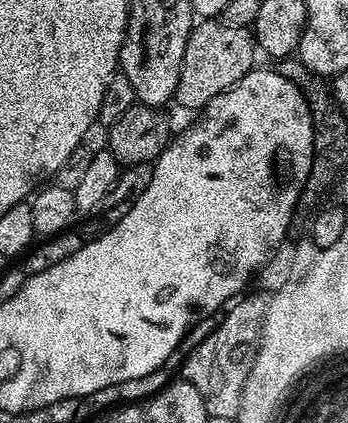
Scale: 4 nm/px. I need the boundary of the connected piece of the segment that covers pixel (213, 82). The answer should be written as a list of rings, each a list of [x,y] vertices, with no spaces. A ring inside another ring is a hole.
[[[214,18],[195,23],[188,34],[188,46],[184,46],[184,58],[180,66],[180,82],[176,86],[174,100],[182,108],[201,110],[216,94],[231,88],[255,67],[256,45],[250,28],[233,28]]]

